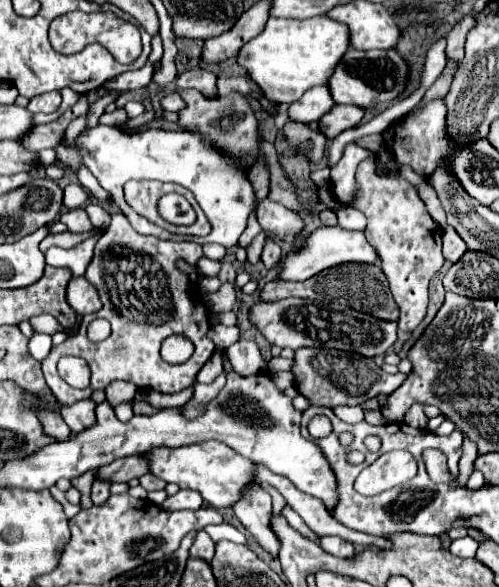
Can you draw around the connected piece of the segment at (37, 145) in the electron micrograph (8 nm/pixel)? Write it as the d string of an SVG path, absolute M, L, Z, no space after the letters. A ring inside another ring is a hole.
M81 95L79 101L77 101L71 109L67 109L57 121L51 121L51 123L45 123L45 125L33 125L33 127L19 139L19 143L21 143L25 149L29 149L29 151L53 149L53 147L59 143L59 139L63 137L69 121L75 119L77 115L83 115L83 113L87 111L87 107L89 107L89 101L87 101L85 95Z

